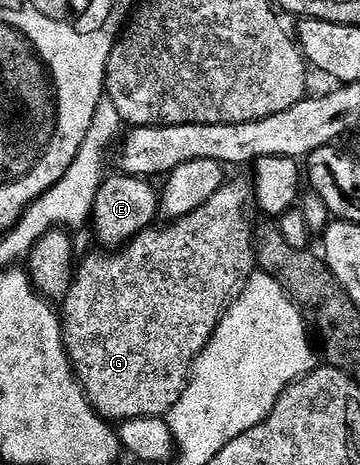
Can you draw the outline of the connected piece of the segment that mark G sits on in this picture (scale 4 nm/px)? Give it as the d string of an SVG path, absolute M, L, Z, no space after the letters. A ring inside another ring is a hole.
M228 179L209 198L203 206L197 206L193 214L180 220L164 223L164 228L152 226L140 236L134 236L128 244L118 250L95 250L92 256L78 261L75 269L75 281L69 286L69 294L61 302L61 323L63 325L63 345L67 348L67 357L71 360L71 369L79 383L83 385L83 393L87 395L87 403L108 422L122 422L131 419L145 419L147 416L166 417L171 407L181 398L187 381L191 375L191 367L201 350L209 342L209 338L217 330L220 318L227 310L227 305L238 297L247 285L247 279L257 271L255 263L255 228L247 217L247 203L253 200L253 188L243 180Z

